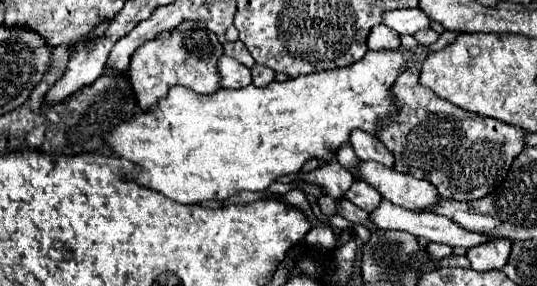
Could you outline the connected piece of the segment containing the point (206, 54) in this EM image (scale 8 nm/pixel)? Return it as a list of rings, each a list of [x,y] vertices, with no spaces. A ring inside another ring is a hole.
[[[183,22],[171,32],[159,34],[155,40],[145,42],[137,48],[131,56],[129,78],[133,82],[139,108],[149,112],[155,104],[159,94],[167,94],[169,88],[181,84],[201,94],[215,94],[221,88],[221,78],[217,72],[217,60],[223,56],[223,46],[219,44],[217,36],[203,28],[199,22]]]

